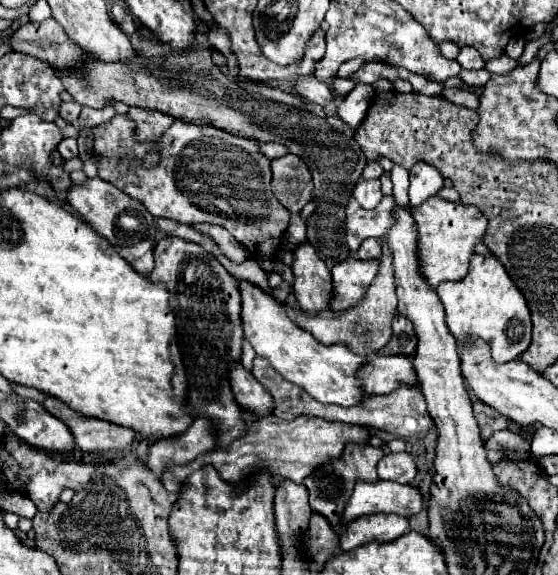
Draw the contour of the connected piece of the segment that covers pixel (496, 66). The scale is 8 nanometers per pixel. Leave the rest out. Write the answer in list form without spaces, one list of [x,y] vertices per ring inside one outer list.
[[[501,54],[499,58],[493,58],[493,60],[485,62],[485,68],[493,74],[507,74],[517,66],[519,66],[519,62],[513,60],[513,58],[507,58],[507,54]]]

